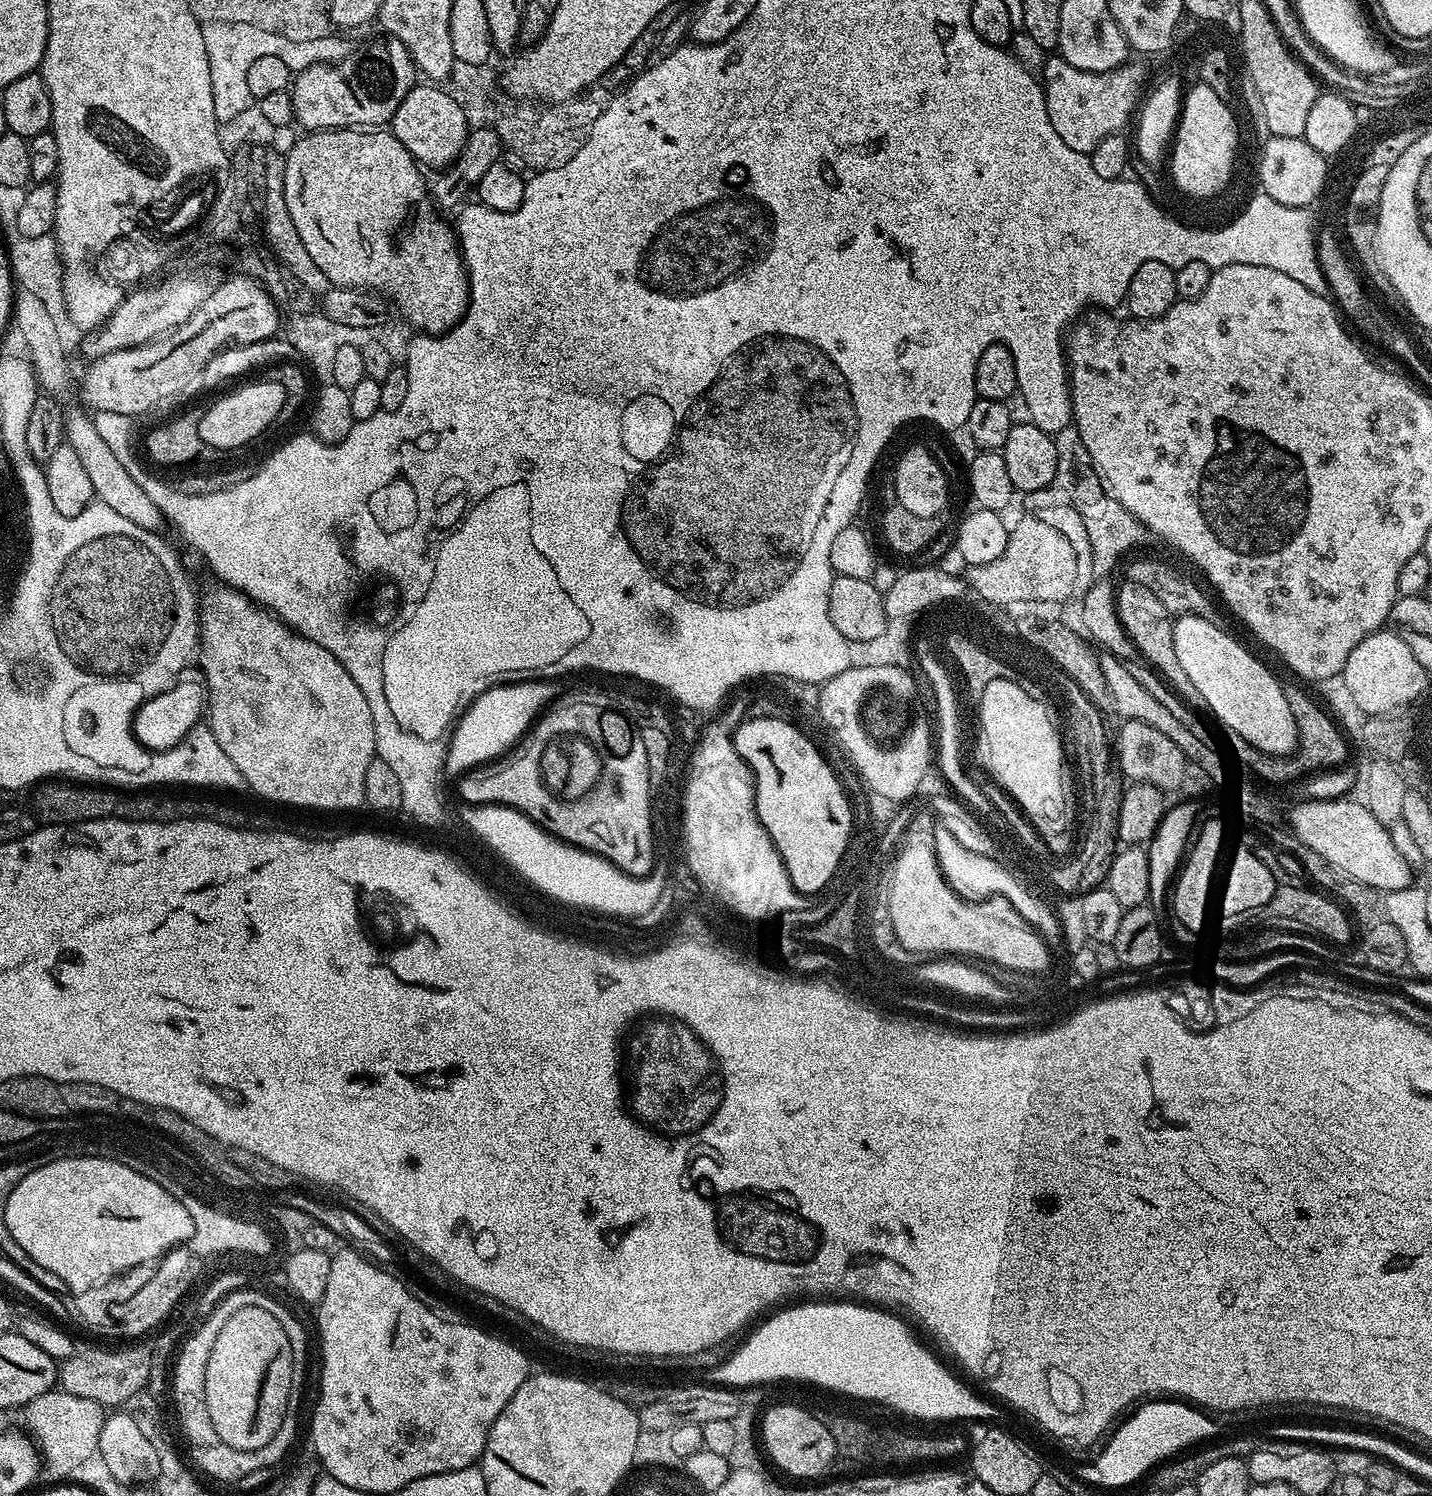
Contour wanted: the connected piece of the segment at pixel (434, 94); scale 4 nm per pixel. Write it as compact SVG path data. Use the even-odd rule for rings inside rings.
M420 82L410 89L406 98L402 98L398 110L394 110L390 131L398 138L398 142L402 142L413 160L421 165L429 164L435 170L443 170L462 150L470 125L465 107L454 102L447 90L432 82Z

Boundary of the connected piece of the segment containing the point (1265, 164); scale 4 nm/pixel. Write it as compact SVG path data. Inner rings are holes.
M1268 136L1265 139L1264 149L1260 152L1260 184L1263 195L1274 198L1274 202L1282 202L1282 206L1291 208L1308 208L1316 199L1323 197L1326 192L1326 185L1330 180L1329 161L1325 155L1310 142L1306 142L1303 136L1298 138L1282 138L1281 136Z

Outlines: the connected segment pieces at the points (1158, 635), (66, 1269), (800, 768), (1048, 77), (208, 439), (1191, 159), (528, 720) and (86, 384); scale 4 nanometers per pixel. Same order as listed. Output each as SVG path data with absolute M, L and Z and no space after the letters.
M1127 579L1122 584L1121 588L1119 585L1115 589L1116 613L1126 634L1132 639L1132 645L1136 647L1137 653L1141 657L1145 656L1143 659L1171 685L1176 695L1185 701L1189 708L1193 710L1207 709L1206 698L1202 698L1202 694L1198 690L1194 690L1194 682L1190 682L1190 678L1186 678L1186 670L1182 670L1182 665L1178 663L1178 653L1174 651L1174 634L1172 633L1173 617L1163 608L1162 602L1158 598L1148 596L1148 592L1144 592L1145 586L1140 586Z
M102 1156L62 1157L61 1160L50 1161L48 1165L31 1171L22 1178L22 1182L18 1182L14 1186L14 1190L6 1202L6 1226L10 1230L14 1242L18 1242L18 1246L22 1246L22 1250L26 1250L26 1254L30 1254L30 1258L34 1258L34 1262L38 1262L38 1266L46 1266L46 1270L58 1274L58 1278L62 1278L62 1282L66 1282L69 1293L72 1294L90 1290L91 1287L107 1285L109 1282L115 1281L121 1273L129 1272L139 1263L146 1262L146 1258L160 1259L173 1248L191 1241L195 1232L194 1222L191 1221L190 1214L186 1214L185 1207L178 1202L177 1198L168 1194L158 1182L144 1177L138 1170L132 1169L118 1159L108 1159Z
M757 721L734 736L739 753L747 757L760 776L760 812L772 828L776 844L784 850L792 876L800 888L816 888L827 882L848 833L848 810L840 791L820 762L820 757L792 728L771 721Z
M1059 54L1052 55L1044 64L1044 80L1042 76L1046 110L1050 114L1050 126L1054 126L1054 130L1058 130L1062 142L1066 142L1066 146L1070 146L1070 150L1090 154L1098 146L1098 142L1102 142L1102 138L1123 133L1128 119L1133 119L1134 113L1141 103L1142 93L1145 91L1144 68L1140 64L1125 62L1109 72L1091 72L1090 70L1078 70L1078 66L1070 66L1070 62L1066 62Z
M260 378L257 384L244 384L216 400L200 416L196 432L204 444L212 448L240 448L256 440L276 423L279 411L286 402L286 393L278 382Z
M1194 83L1192 89L1183 93L1183 105L1179 123L1170 148L1172 180L1188 196L1216 198L1232 180L1236 168L1236 147L1240 144L1240 132L1236 129L1236 116L1230 104L1218 98L1210 86Z
M551 679L522 680L497 684L476 697L464 709L448 740L448 755L444 757L445 773L463 774L469 768L487 764L509 751L528 732L534 721L557 699Z
M275 301L256 304L252 310L238 312L217 321L212 328L205 329L196 340L177 348L172 356L165 357L160 364L151 363L142 367L138 362L131 362L128 350L118 350L105 356L97 356L84 372L84 381L80 384L80 396L83 407L93 413L110 411L113 414L122 414L137 418L151 408L159 406L163 400L179 394L183 388L197 383L198 377L212 358L224 349L235 345L256 343L259 340L268 340L275 337L282 328L282 313L276 307Z

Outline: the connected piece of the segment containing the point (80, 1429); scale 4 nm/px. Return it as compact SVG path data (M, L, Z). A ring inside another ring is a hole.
M53 1390L46 1394L38 1394L38 1398L25 1404L22 1415L23 1431L36 1441L36 1447L39 1448L46 1465L46 1472L52 1476L68 1478L72 1466L88 1464L97 1453L106 1409L98 1402L90 1402L90 1398L78 1398L78 1394Z

